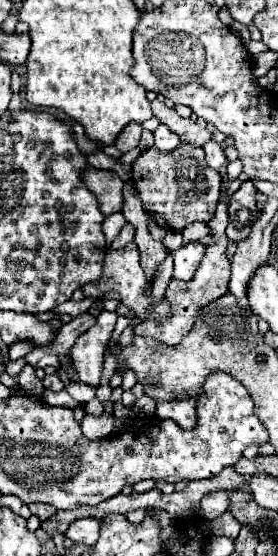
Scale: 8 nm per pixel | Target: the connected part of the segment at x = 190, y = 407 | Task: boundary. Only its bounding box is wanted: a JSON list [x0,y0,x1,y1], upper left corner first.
[156,397,196,429]

